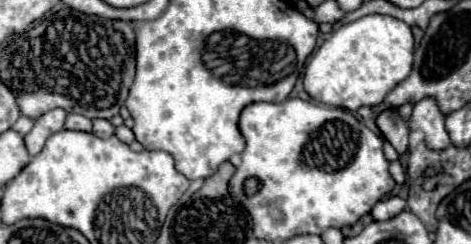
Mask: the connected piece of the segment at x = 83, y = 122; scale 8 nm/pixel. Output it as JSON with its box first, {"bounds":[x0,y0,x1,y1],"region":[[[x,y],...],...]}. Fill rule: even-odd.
{"bounds":[66,114,92,132],"region":[[[68,114],[66,118],[66,130],[82,130],[82,132],[92,132],[92,120],[80,114]]]}

